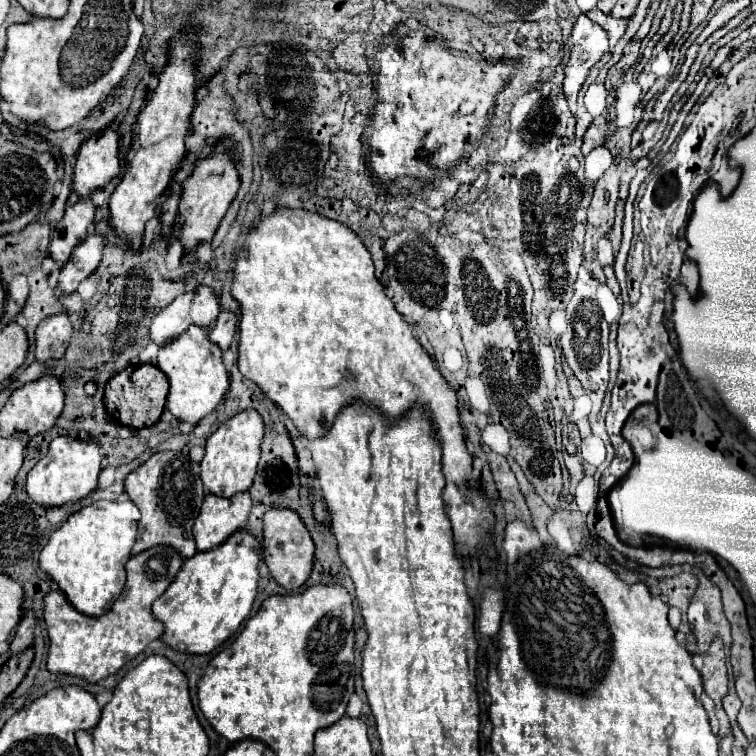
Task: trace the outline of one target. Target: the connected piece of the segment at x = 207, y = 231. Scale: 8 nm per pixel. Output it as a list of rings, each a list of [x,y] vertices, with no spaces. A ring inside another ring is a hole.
[[[224,152],[210,158],[204,158],[196,164],[192,176],[182,184],[182,198],[180,198],[180,234],[178,240],[182,242],[182,248],[186,254],[192,254],[200,244],[210,242],[222,216],[226,214],[230,202],[234,200],[236,192],[240,188],[238,170],[234,166],[234,158]]]

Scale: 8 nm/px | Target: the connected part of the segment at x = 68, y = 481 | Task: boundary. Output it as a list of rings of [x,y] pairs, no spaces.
[[[58,436],[50,442],[48,454],[28,472],[26,492],[40,506],[62,506],[68,502],[76,502],[96,490],[98,474],[100,474],[100,446],[96,440],[84,442],[70,436]]]

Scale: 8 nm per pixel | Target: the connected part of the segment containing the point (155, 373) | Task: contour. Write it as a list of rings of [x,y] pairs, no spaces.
[[[138,364],[128,366],[124,372],[108,380],[104,392],[104,406],[120,424],[132,430],[140,430],[146,426],[154,426],[160,420],[166,404],[166,394],[168,394],[166,376],[162,376],[162,372],[152,364]]]

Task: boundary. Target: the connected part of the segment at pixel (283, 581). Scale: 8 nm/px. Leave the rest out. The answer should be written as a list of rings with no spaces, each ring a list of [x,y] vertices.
[[[270,508],[264,514],[262,556],[264,556],[264,562],[266,562],[272,578],[286,590],[296,590],[308,580],[310,570],[312,570],[312,560],[314,560],[314,542],[296,512]]]

